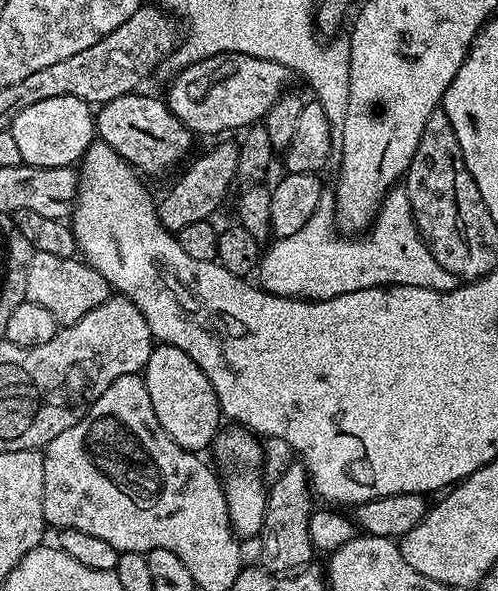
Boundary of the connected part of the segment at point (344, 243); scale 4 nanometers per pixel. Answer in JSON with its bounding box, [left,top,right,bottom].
[256,189,460,301]

